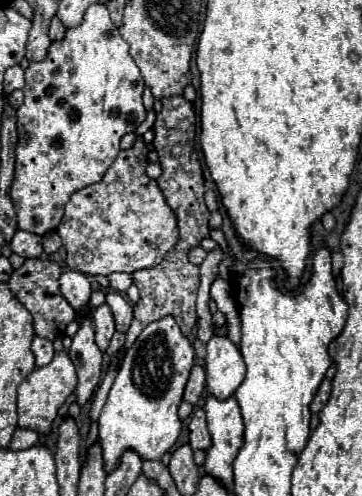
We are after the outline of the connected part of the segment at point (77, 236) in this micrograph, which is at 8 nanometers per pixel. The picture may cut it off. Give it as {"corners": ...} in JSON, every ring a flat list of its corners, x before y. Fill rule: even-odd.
{"corners":[[142,138,130,150,122,150,106,176,90,184,66,204,58,234,66,246,66,264,82,274,110,276,114,272,132,274,160,264,178,240,174,212,168,208,156,182,146,176,146,144]]}

